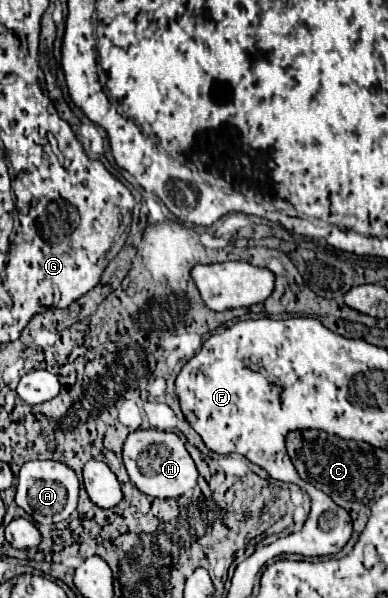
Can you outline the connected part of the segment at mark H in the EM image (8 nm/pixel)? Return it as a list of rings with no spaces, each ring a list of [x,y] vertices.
[[[135,430],[127,436],[123,446],[123,462],[131,482],[149,496],[177,498],[197,486],[197,468],[181,438],[163,430]]]

